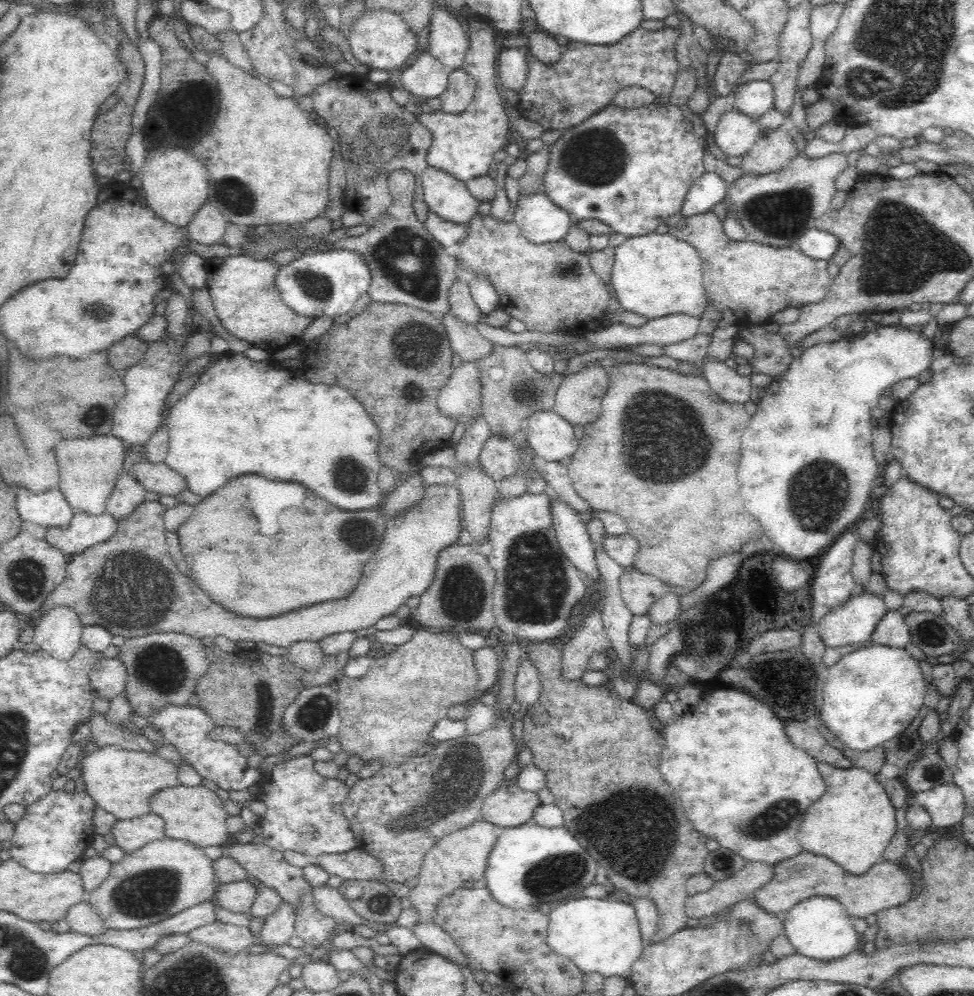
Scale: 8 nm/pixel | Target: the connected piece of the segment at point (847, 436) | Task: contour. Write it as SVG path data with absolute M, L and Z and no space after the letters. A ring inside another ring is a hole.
M878 323L878 326L872 331L868 331L863 338L852 335L851 337L842 338L842 340L822 343L804 350L800 356L794 356L788 370L774 376L769 386L763 389L764 394L757 404L757 411L751 416L748 426L742 432L741 454L738 462L740 496L744 500L746 510L760 521L764 534L774 542L774 547L780 555L790 559L804 559L806 561L809 558L824 554L841 532L849 529L864 514L872 488L879 480L878 462L874 456L873 436L871 434L874 421L870 417L870 410L874 406L879 406L878 400L882 398L882 393L886 388L892 387L904 378L917 378L919 374L929 368L932 362L932 352L936 349L933 341L927 336L923 336L919 332L912 332L901 323L887 326Z

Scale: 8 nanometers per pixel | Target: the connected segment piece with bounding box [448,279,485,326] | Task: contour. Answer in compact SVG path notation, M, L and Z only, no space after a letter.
M456 279L450 285L448 296L450 303L449 312L458 318L458 320L474 326L480 320L483 320L485 315L476 306L468 282Z

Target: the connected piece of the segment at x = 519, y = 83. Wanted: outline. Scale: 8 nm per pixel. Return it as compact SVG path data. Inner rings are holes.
M502 47L497 53L499 84L520 91L528 77L528 61L524 48Z

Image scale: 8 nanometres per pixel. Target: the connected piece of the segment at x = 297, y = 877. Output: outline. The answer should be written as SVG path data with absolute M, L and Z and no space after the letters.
M233 841L224 845L224 854L237 860L245 869L249 876L254 876L261 880L263 887L273 888L280 894L283 902L291 904L294 909L293 934L301 938L306 944L323 946L330 934L338 930L338 921L330 916L326 916L314 905L312 898L313 886L308 883L300 867L296 867L282 856L282 852L270 848L267 844L248 843L240 844Z

